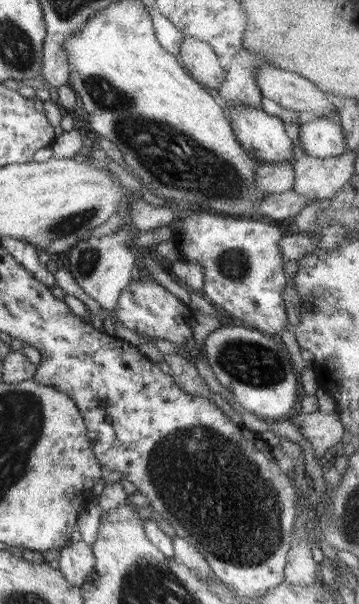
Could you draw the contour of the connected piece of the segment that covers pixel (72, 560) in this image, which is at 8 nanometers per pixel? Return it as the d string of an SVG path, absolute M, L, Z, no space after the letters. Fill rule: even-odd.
M76 541L61 547L53 554L57 561L60 572L64 575L64 578L68 579L74 586L82 586L87 579L91 576L92 568L95 564L95 556L91 546L84 541Z

